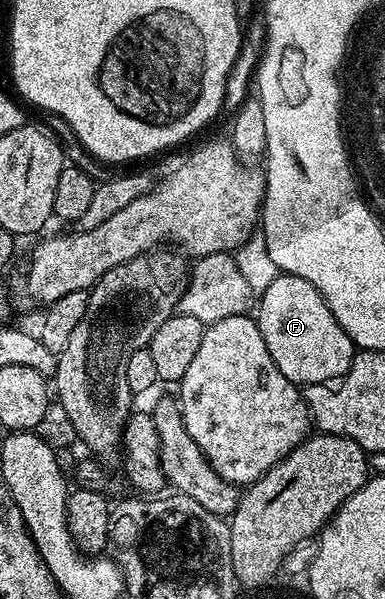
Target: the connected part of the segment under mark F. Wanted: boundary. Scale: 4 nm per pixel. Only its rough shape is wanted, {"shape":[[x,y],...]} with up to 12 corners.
{"shape":[[278,274],[255,318],[287,381],[326,383],[355,354],[311,281]]}

